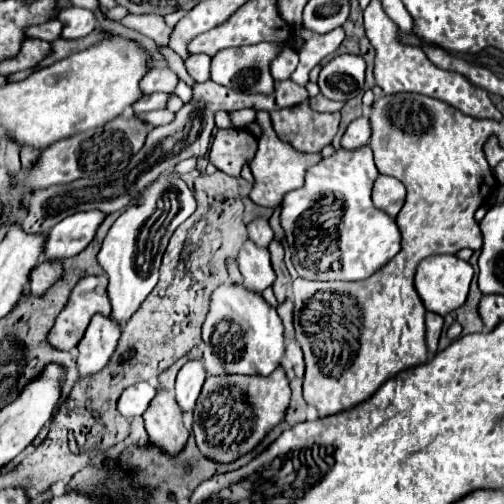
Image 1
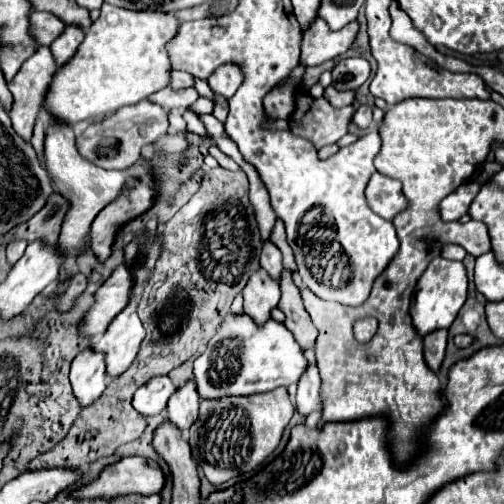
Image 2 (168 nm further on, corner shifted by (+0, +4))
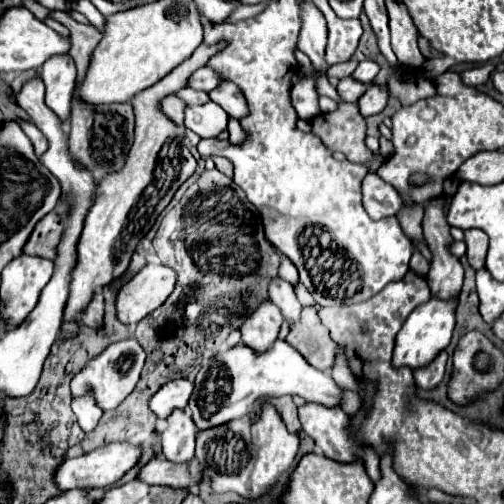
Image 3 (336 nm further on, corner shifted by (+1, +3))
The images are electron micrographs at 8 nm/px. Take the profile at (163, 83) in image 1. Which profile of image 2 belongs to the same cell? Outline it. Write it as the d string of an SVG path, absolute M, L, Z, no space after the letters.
M179 70L171 72L171 88L189 88L189 86L193 86L193 76L189 72Z

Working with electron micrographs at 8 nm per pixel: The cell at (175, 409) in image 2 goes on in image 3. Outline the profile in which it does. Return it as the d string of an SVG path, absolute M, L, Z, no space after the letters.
M176 409L166 419L166 429L162 431L162 457L174 463L184 463L194 457L196 425L188 411Z

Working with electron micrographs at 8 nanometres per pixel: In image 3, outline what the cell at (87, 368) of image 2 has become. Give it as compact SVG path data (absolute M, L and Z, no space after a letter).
M88 393L88 395L82 395L82 397L78 397L78 399L74 399L74 401L72 401L72 411L76 413L78 425L82 427L82 431L84 431L86 435L96 429L100 417L102 417L102 411L96 407L96 403L94 403L94 399L92 399L90 393Z

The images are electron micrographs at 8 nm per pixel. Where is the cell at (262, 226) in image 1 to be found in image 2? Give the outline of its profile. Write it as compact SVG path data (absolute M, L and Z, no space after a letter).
M271 240L261 242L261 268L265 268L275 280L279 280L283 262L281 262L281 252Z

